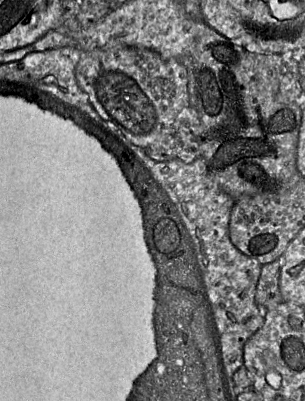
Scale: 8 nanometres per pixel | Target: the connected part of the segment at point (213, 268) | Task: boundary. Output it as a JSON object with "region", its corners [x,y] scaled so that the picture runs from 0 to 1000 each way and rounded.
{"region":[[[403,347],[403,354],[469,401],[577,511],[626,594],[718,830],[728,908],[744,950],[757,958],[767,930],[800,910],[797,873],[807,853],[866,805],[862,773],[836,748],[859,661],[790,631],[751,591],[751,551],[770,499],[695,446],[666,392],[649,392],[630,406],[603,406],[587,397],[511,404],[479,382],[479,372],[416,347]]]}

